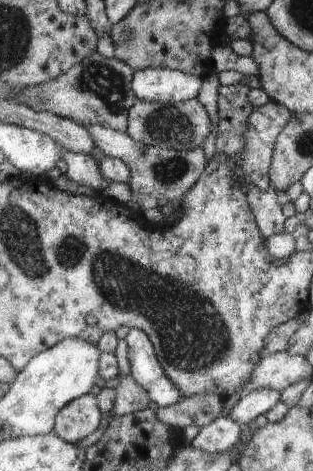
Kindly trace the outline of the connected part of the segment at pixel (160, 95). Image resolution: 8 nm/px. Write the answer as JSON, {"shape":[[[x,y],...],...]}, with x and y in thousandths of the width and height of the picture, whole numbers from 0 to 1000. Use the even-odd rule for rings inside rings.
{"shape":[[[543,144],[438,149],[419,180],[435,210],[527,221],[623,210],[642,185],[642,166]]]}

